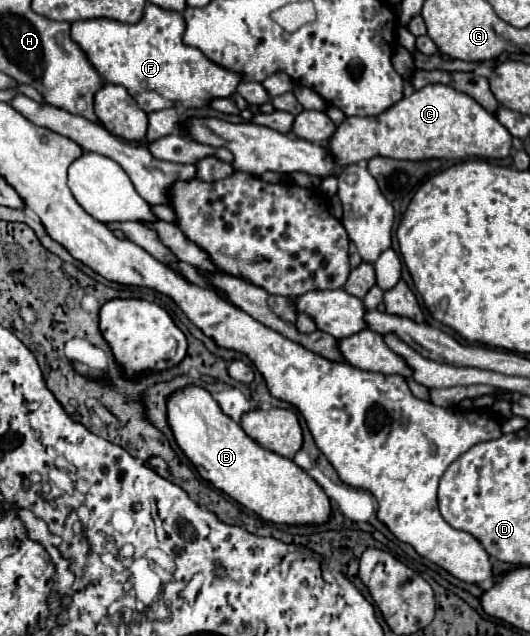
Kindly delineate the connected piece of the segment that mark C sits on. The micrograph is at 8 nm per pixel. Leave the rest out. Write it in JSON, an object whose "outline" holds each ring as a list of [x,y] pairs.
{"outline":[[[425,85],[419,91],[403,97],[399,103],[391,105],[387,111],[375,117],[347,117],[329,139],[329,151],[337,159],[339,165],[351,165],[363,159],[373,159],[377,155],[391,159],[465,159],[465,157],[483,157],[483,159],[505,159],[511,153],[511,133],[497,121],[495,115],[485,111],[475,99],[455,91],[451,85]]]}

